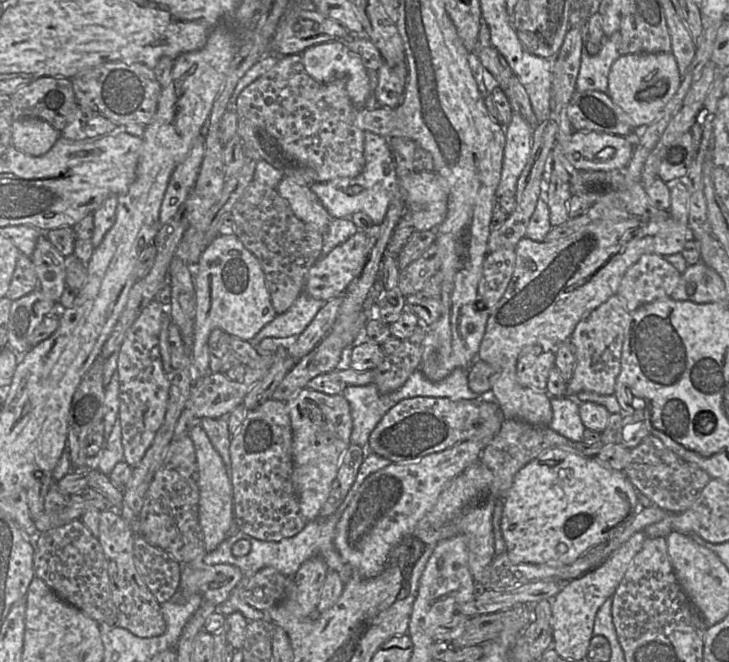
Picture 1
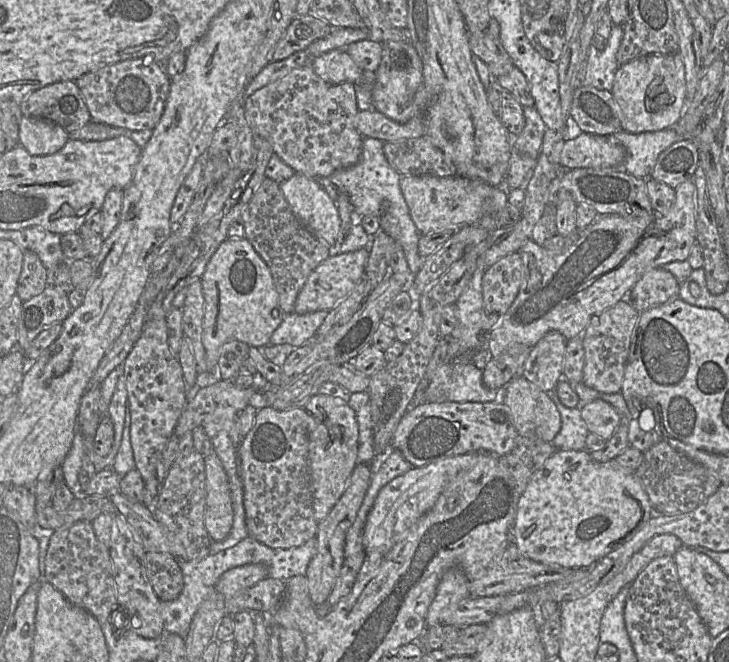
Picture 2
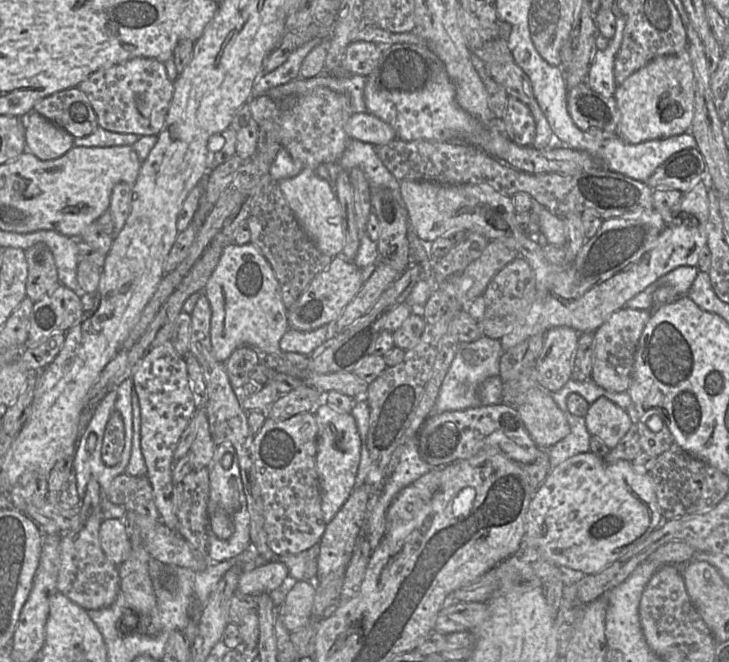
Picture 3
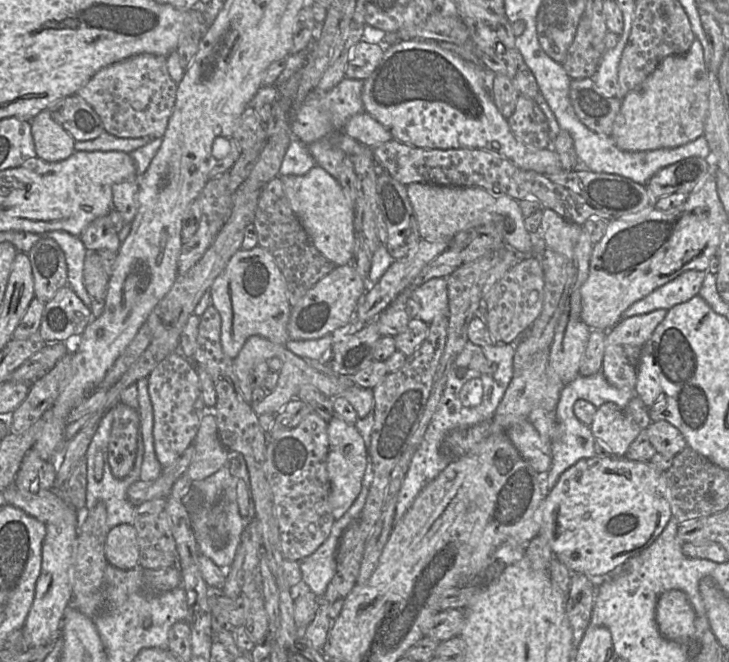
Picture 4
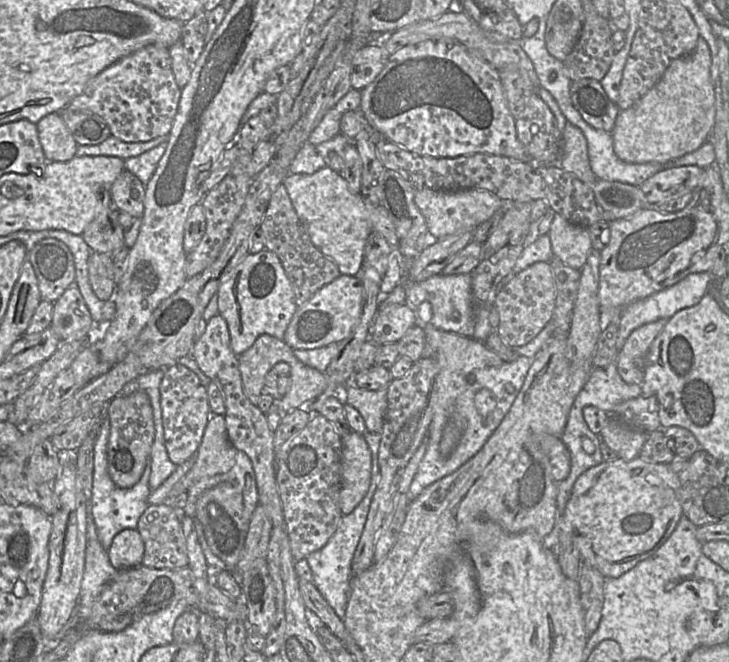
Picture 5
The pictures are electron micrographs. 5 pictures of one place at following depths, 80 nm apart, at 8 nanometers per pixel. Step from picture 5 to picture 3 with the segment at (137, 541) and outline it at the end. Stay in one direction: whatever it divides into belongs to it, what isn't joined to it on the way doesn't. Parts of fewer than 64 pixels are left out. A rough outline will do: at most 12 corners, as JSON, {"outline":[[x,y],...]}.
{"outline":[[105,519],[99,538],[115,566],[130,556],[130,528]]}

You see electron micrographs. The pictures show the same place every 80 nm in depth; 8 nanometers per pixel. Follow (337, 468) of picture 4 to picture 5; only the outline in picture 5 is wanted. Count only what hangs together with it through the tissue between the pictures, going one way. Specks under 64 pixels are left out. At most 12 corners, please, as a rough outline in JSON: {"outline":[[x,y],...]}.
{"outline":[[342,434],[342,514],[367,495],[372,454],[364,437]]}

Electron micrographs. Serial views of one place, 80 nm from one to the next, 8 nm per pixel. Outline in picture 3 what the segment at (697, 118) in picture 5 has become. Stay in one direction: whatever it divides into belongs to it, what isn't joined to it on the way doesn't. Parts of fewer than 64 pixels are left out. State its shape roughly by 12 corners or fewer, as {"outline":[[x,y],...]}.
{"outline":[[688,52],[654,58],[617,85],[627,143],[689,132]]}

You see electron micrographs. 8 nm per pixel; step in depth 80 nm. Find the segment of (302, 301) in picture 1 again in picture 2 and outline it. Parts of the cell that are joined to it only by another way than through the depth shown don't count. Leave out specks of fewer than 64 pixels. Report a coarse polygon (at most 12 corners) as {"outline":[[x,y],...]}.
{"outline":[[320,310],[287,314],[270,343],[295,348],[315,336],[327,316]]}

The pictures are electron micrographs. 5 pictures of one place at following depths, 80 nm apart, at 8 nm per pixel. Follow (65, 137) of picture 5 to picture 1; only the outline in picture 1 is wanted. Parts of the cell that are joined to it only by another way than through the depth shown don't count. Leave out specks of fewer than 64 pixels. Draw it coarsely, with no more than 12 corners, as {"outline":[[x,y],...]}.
{"outline":[[37,117],[12,124],[12,146],[46,154],[59,130]]}

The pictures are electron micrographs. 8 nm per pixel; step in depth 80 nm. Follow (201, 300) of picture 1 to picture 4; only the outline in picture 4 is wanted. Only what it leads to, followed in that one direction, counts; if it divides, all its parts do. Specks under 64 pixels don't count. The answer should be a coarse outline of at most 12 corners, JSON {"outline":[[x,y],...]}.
{"outline":[[265,248],[238,250],[208,292],[222,349],[288,341],[287,285]]}

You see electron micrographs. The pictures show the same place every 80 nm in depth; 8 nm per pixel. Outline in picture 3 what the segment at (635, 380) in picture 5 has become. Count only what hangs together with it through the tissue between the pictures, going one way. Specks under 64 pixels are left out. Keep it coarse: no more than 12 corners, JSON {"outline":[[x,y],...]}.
{"outline":[[659,307],[615,311],[594,333],[591,378],[627,392]]}

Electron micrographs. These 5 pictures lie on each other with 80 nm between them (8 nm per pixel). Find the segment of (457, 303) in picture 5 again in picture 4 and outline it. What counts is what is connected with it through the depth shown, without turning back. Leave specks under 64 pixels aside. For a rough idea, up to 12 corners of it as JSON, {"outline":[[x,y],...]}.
{"outline":[[446,277],[417,286],[407,303],[410,317],[427,324],[449,316]]}

